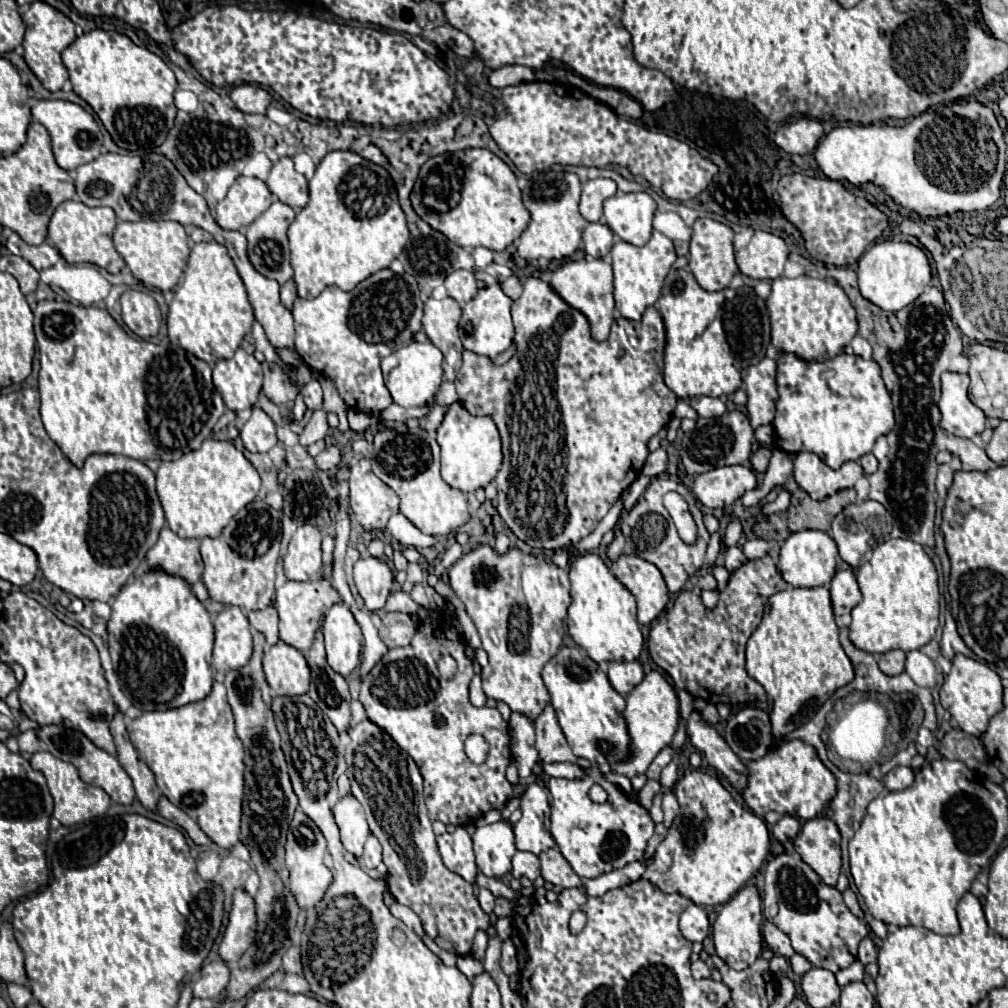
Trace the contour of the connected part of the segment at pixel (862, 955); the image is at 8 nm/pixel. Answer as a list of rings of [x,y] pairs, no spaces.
[[[864,938],[858,948],[857,960],[863,962],[863,965],[875,963],[877,960],[878,948],[871,938]]]

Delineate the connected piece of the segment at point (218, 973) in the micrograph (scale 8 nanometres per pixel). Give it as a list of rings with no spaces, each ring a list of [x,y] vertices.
[[[223,960],[205,964],[205,968],[201,968],[199,976],[193,978],[193,982],[191,982],[193,996],[195,998],[217,998],[223,992],[223,988],[227,988],[229,974],[231,974],[229,966]]]

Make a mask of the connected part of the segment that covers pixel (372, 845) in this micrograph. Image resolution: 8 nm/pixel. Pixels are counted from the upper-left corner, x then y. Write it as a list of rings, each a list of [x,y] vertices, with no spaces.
[[[371,834],[367,838],[367,842],[365,842],[365,852],[363,852],[361,862],[363,862],[365,868],[377,868],[377,864],[381,862],[381,844]]]

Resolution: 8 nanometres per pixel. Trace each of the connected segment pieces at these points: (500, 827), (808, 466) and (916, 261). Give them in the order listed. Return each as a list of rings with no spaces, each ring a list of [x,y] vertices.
[[[499,820],[495,824],[479,826],[473,834],[473,850],[477,866],[485,876],[501,878],[511,872],[511,858],[517,852],[511,824]]]
[[[799,452],[795,458],[795,480],[797,484],[813,498],[823,500],[843,488],[853,488],[857,478],[861,478],[865,472],[863,468],[849,460],[841,468],[831,470],[819,456],[811,452]]]
[[[879,242],[873,244],[861,258],[857,266],[857,276],[859,276],[859,290],[861,296],[867,298],[869,302],[877,304],[883,310],[897,312],[917,300],[925,286],[931,284],[931,266],[927,254],[909,242]]]

